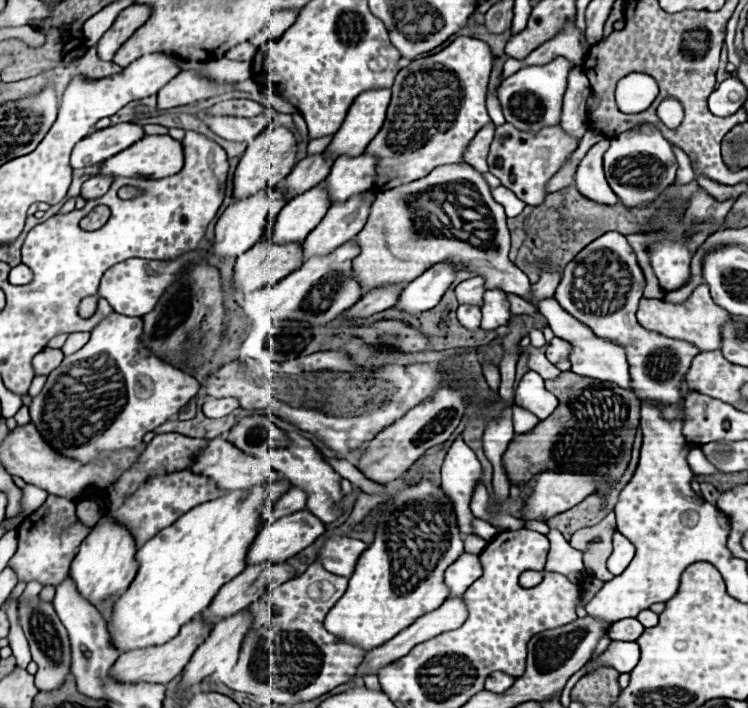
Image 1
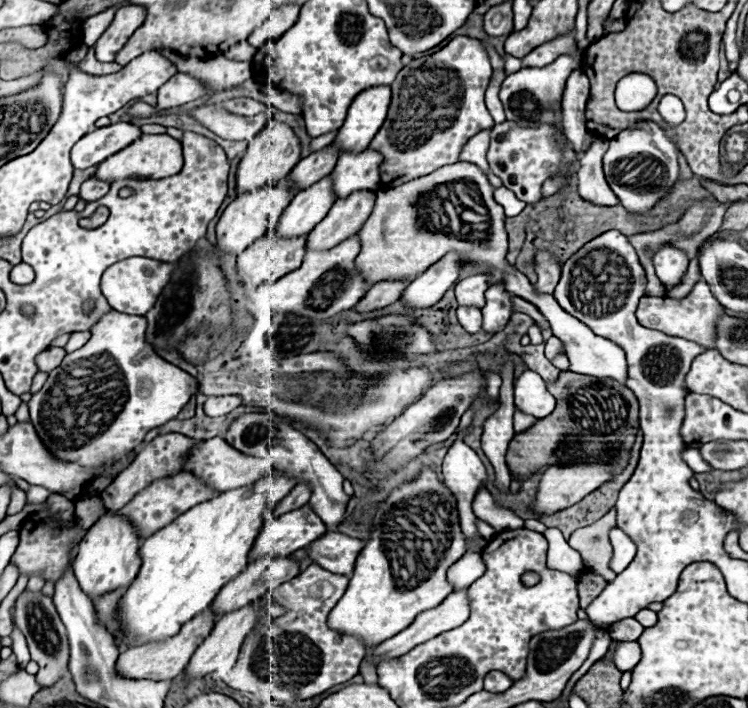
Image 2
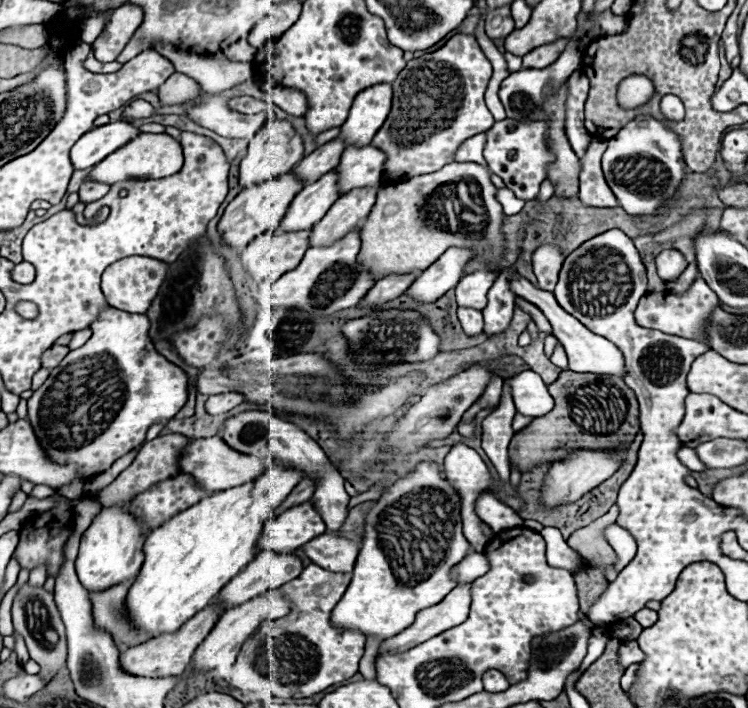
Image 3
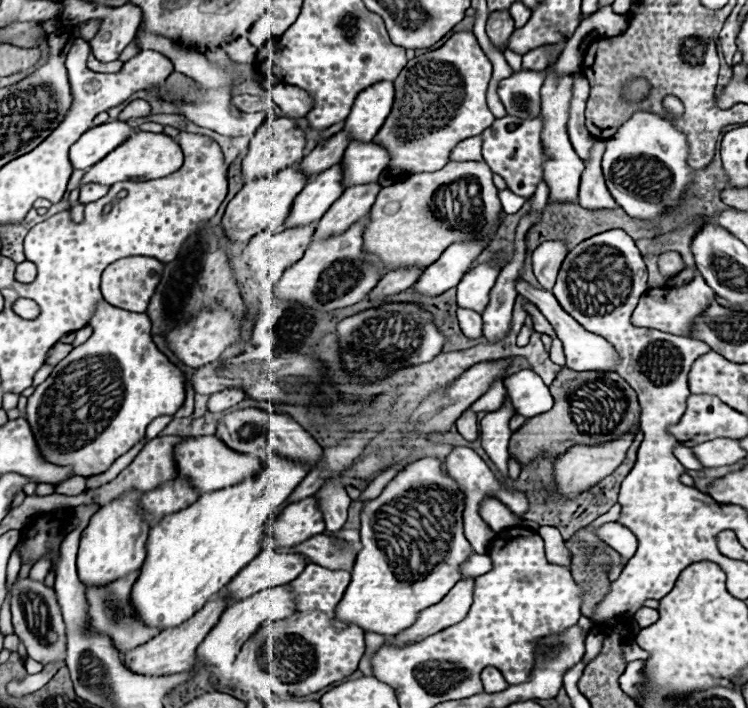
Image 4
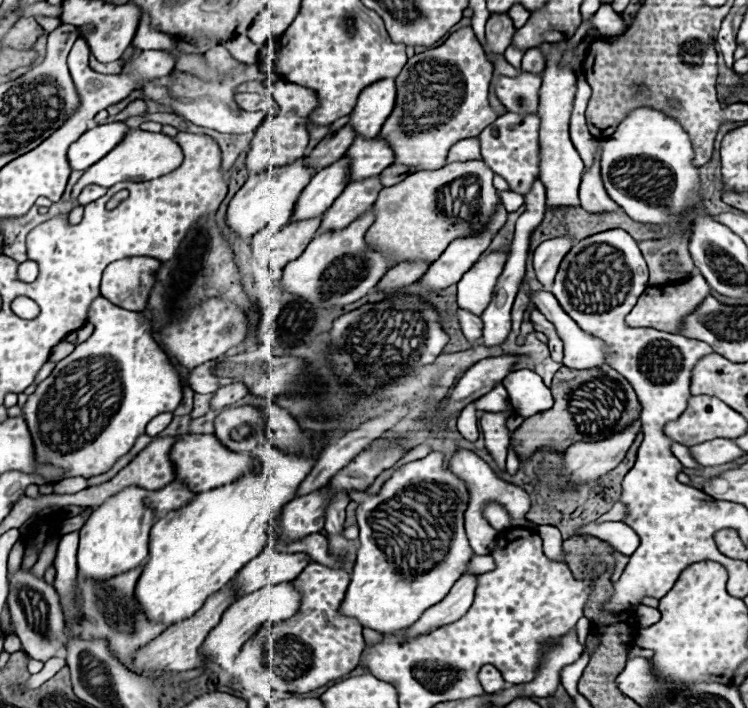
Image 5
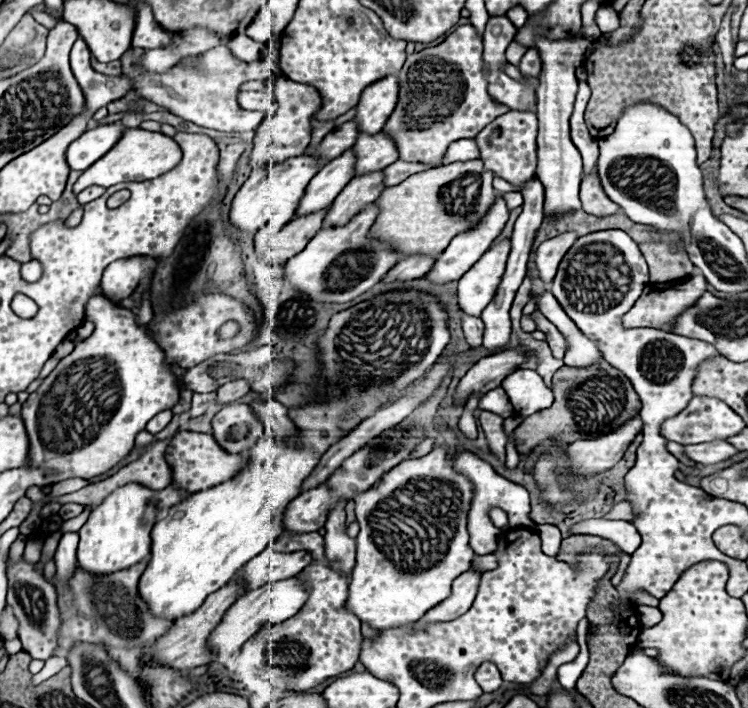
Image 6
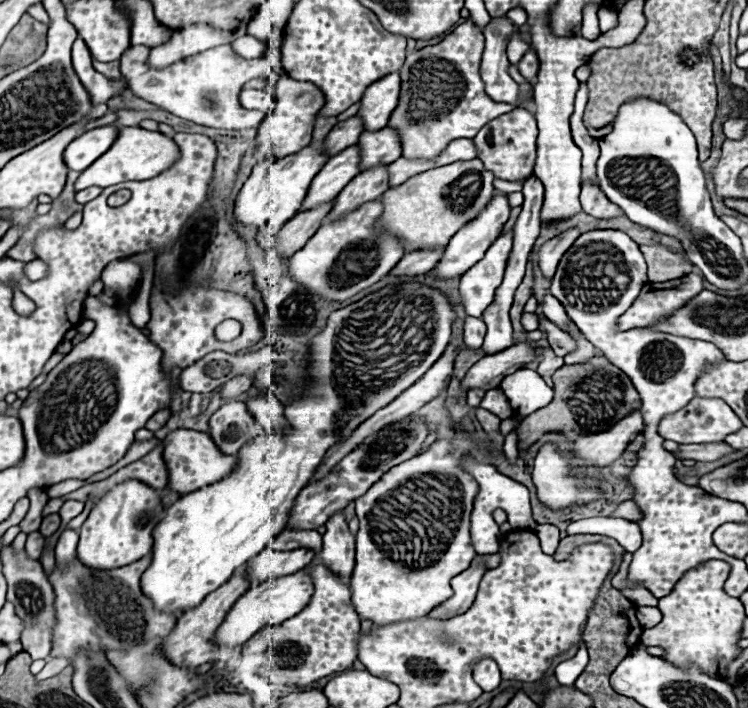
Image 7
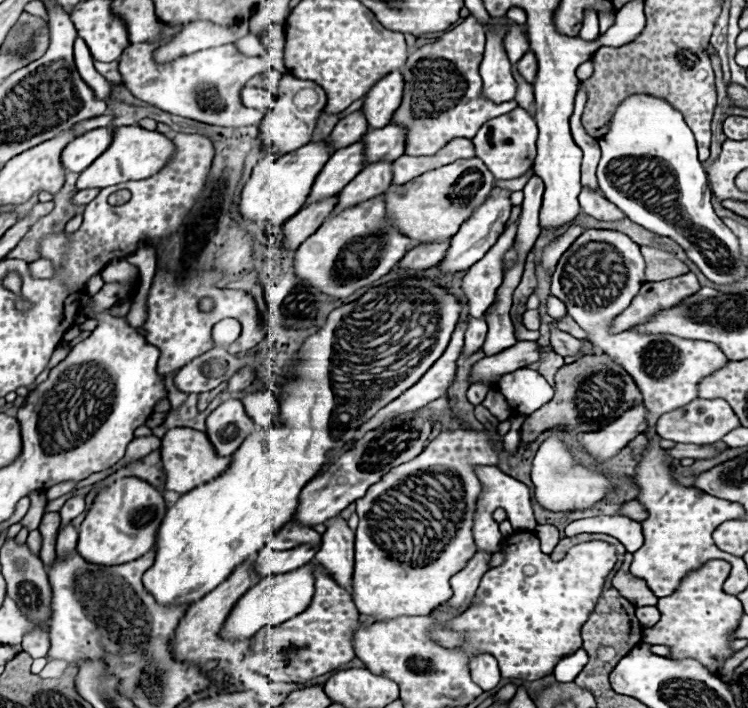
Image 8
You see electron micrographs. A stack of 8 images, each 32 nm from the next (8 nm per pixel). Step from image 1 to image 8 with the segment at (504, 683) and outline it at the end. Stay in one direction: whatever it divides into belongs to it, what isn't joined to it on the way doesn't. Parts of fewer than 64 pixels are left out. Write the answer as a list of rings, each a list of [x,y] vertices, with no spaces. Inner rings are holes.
[[[476,654],[468,662],[472,680],[482,690],[492,690],[500,682],[500,670],[496,666],[496,658],[490,654]]]

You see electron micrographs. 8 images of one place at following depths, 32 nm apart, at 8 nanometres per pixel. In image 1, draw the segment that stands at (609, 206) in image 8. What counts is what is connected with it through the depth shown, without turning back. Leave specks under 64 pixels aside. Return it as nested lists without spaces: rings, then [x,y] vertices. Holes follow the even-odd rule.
[[[609,139],[596,143],[588,150],[588,154],[580,160],[578,170],[576,170],[578,192],[582,192],[582,196],[590,198],[592,202],[602,202],[606,206],[612,206],[618,202],[618,198],[610,190],[610,186],[604,178],[604,170],[602,170],[602,156],[609,146]]]

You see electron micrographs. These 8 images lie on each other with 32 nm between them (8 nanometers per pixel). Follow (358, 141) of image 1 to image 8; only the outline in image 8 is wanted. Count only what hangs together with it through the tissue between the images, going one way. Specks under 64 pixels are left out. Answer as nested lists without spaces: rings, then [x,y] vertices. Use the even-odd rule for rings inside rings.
[[[394,70],[368,90],[366,102],[362,106],[368,120],[368,128],[374,130],[390,124],[394,110],[398,110],[398,102],[402,102],[402,86],[404,86],[402,72]]]

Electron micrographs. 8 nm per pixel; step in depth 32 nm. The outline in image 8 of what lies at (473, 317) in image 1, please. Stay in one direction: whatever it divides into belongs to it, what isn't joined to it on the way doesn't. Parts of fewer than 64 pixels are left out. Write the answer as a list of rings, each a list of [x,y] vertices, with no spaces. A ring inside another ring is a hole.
[[[470,318],[468,330],[466,330],[466,336],[464,336],[464,348],[462,348],[464,356],[470,356],[470,354],[474,354],[476,350],[482,348],[486,330],[488,330],[486,328],[486,320],[482,320],[482,318]]]

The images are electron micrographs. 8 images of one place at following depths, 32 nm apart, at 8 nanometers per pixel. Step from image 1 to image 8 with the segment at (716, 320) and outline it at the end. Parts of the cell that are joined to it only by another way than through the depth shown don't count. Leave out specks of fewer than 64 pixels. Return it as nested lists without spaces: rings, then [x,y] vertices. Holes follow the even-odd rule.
[[[686,272],[676,278],[660,280],[660,282],[644,282],[640,286],[640,292],[630,302],[630,306],[612,320],[610,332],[622,332],[622,330],[628,330],[630,326],[642,324],[656,310],[670,308],[670,306],[678,304],[682,298],[686,298],[698,290],[700,290],[698,278],[692,272]]]

